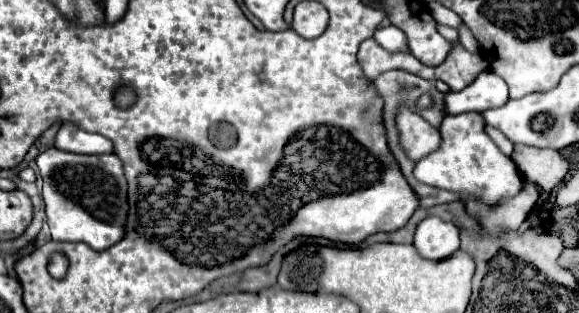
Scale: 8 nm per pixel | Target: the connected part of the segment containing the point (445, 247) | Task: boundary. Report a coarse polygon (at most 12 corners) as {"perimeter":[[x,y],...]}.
{"perimeter":[[427,217],[415,233],[421,257],[445,259],[459,249],[453,223]]}

